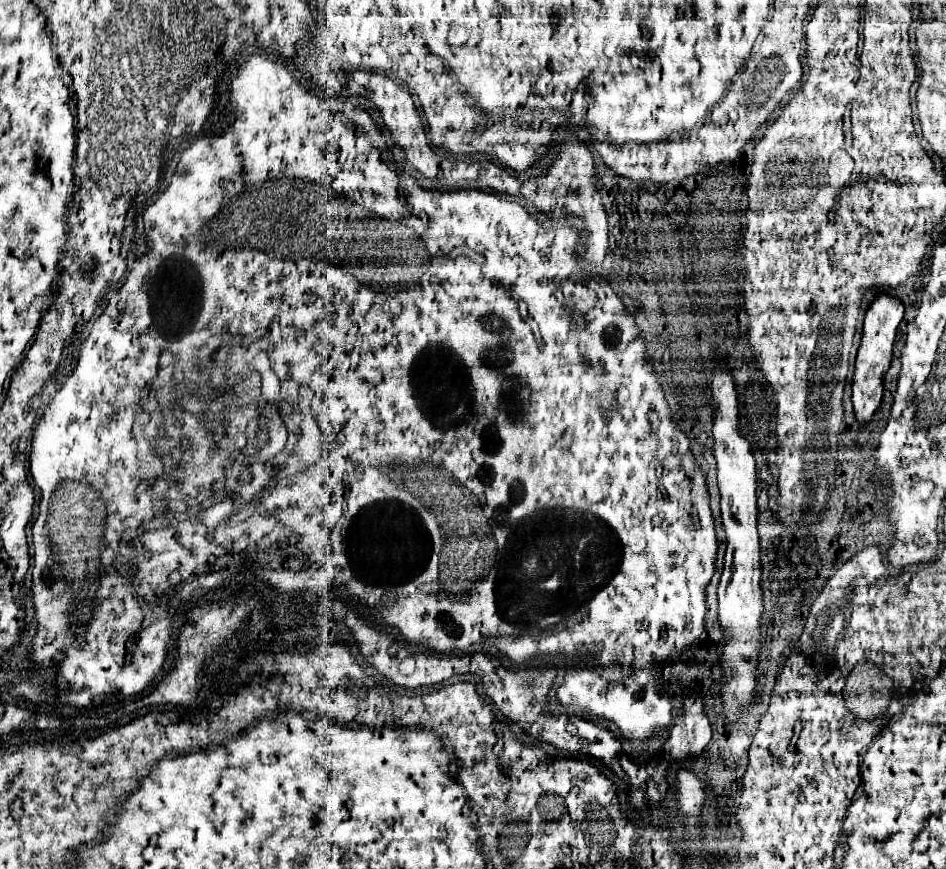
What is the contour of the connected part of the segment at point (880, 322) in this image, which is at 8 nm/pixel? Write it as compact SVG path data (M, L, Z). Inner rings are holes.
M876 294L874 302L870 304L866 318L864 318L864 328L862 328L862 342L858 348L856 364L854 364L854 378L852 378L852 404L856 418L860 422L868 422L878 408L882 400L882 378L890 366L892 360L892 346L896 338L896 328L904 318L904 304L900 298L890 296L890 294Z

